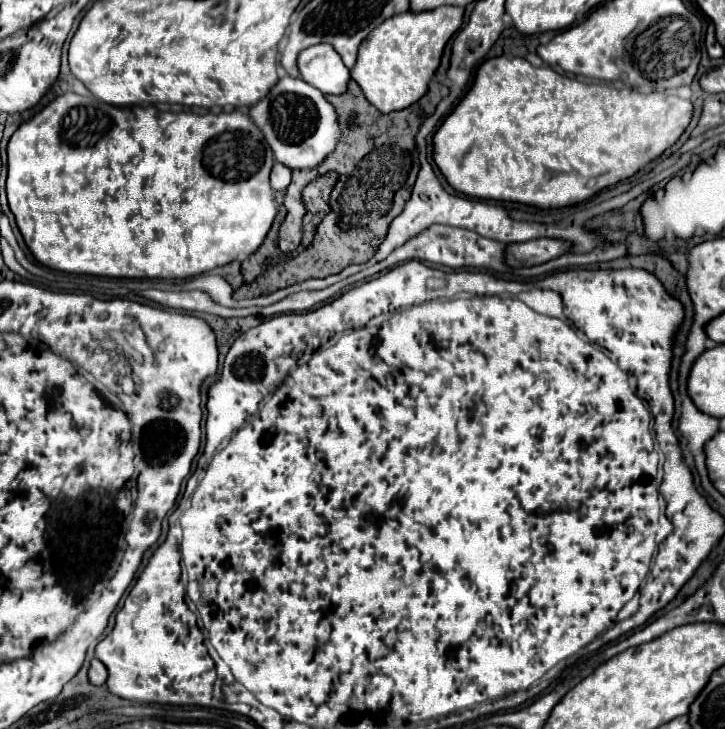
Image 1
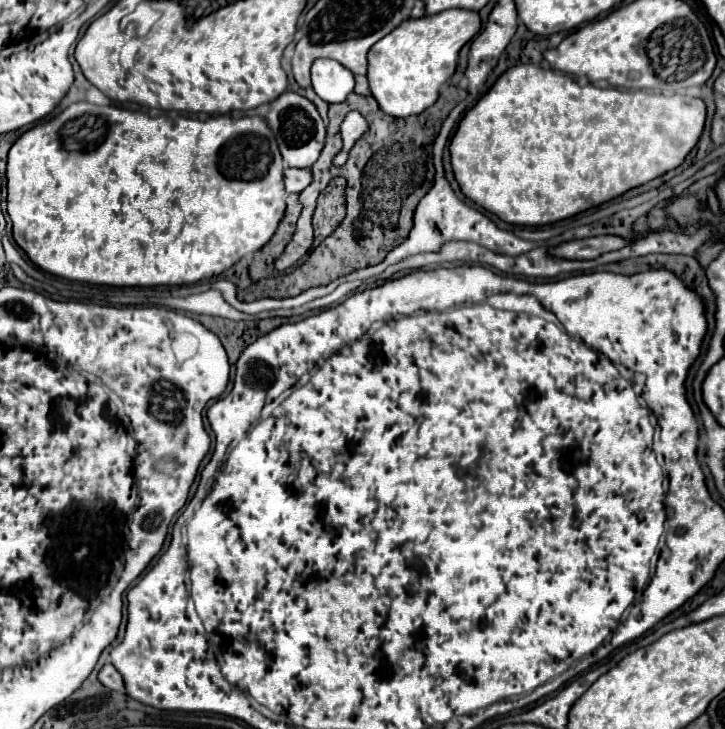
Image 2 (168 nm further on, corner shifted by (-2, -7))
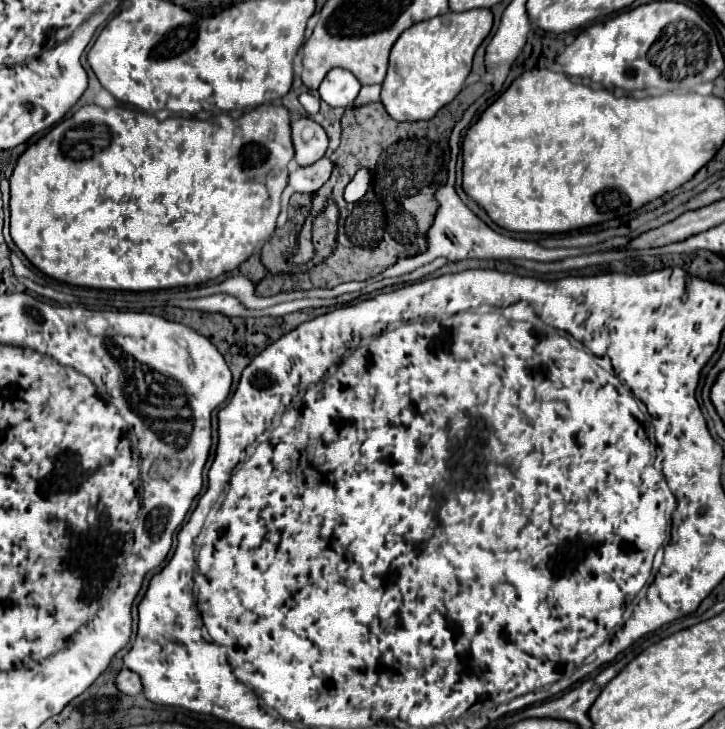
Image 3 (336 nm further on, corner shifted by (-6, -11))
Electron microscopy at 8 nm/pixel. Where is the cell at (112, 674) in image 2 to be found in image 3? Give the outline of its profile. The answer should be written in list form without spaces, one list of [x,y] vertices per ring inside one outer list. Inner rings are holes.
[[[122,668],[116,676],[116,686],[120,692],[124,694],[130,694],[130,696],[136,696],[142,692],[142,684],[140,684],[140,676],[134,674],[132,670],[128,668]]]

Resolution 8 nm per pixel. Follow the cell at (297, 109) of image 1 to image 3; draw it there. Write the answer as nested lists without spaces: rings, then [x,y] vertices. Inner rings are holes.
[[[308,116],[292,120],[290,126],[292,126],[292,144],[296,152],[294,160],[300,166],[310,166],[318,162],[328,148],[328,136],[324,128]]]

